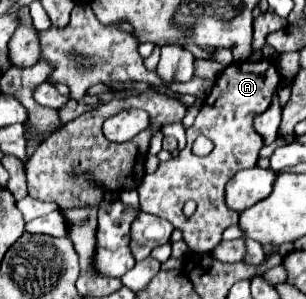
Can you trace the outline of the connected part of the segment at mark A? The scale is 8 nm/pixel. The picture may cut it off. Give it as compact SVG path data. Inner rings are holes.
M260 59L260 61L254 61L254 63L244 63L246 67L242 67L242 63L234 63L230 67L226 67L220 77L216 79L212 91L208 93L208 97L204 99L204 105L194 121L192 127L186 129L186 147L182 149L182 153L178 151L176 157L172 157L170 161L166 163L158 163L158 169L144 177L140 181L140 185L136 187L138 189L138 195L140 195L140 209L144 213L150 213L150 215L156 215L160 219L166 219L170 221L178 231L182 231L182 239L184 243L188 245L188 249L192 253L206 253L206 251L212 251L212 247L216 247L216 243L222 241L222 233L226 227L230 225L236 225L238 223L238 211L232 211L226 201L224 201L224 187L226 183L240 171L240 169L248 169L248 167L254 167L256 165L256 159L258 159L258 153L262 149L262 139L260 135L254 131L252 127L252 119L256 113L262 113L270 107L276 91L278 91L278 85L282 83L282 77L278 73L278 67L276 67L276 61L274 59ZM198 135L206 135L212 143L214 143L214 149L210 151L210 155L206 157L196 157L192 155L192 143ZM186 201L196 201L196 213L188 219L184 217L182 213L182 207Z

